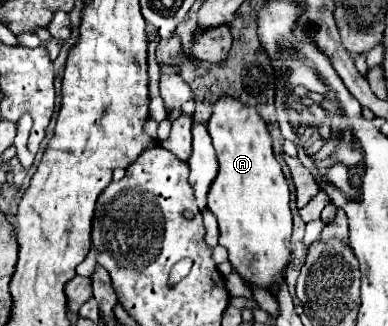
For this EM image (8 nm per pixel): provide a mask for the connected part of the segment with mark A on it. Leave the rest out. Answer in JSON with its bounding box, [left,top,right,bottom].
[188,94,292,288]

